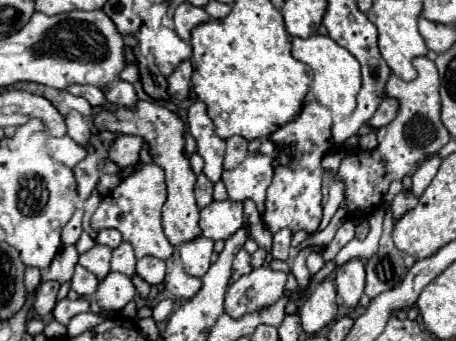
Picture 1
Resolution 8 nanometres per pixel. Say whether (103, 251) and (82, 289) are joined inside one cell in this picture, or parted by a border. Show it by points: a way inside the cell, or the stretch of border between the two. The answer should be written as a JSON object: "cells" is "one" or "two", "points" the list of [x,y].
{"cells":"two","points":[[77,264],[95,274],[101,281]]}

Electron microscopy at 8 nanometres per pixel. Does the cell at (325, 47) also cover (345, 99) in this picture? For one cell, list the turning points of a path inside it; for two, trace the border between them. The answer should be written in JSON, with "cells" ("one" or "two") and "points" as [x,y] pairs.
{"cells":"one","points":[[343,88]]}

